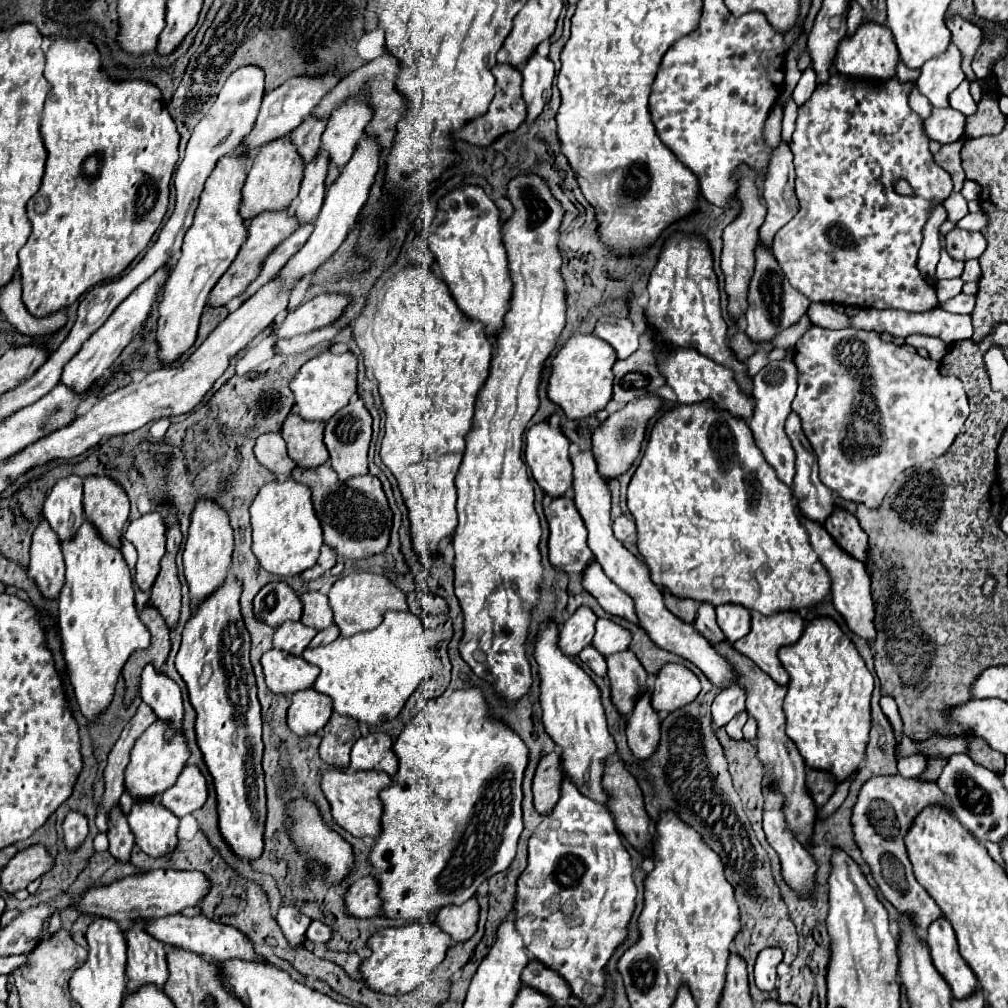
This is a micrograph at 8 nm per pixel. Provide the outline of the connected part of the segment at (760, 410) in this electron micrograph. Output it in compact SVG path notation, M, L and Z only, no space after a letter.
M789 347L785 359L775 363L777 369L773 367L765 367L761 369L755 377L753 377L753 397L755 397L755 413L753 419L749 421L749 427L767 459L767 463L777 471L777 477L787 483L793 485L793 475L795 475L795 453L791 447L789 437L783 431L783 423L787 419L787 415L791 413L791 401L797 393L797 379L799 379L799 369L795 365L795 349Z

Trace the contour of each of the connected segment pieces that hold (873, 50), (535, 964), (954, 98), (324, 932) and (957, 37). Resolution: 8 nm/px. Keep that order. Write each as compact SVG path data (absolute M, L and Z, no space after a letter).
M865 21L857 27L857 31L849 37L845 37L839 47L837 47L837 55L835 55L835 69L839 73L843 73L845 77L853 77L853 79L875 79L875 81L883 81L895 75L895 65L899 63L899 51L895 47L895 39L891 35L891 29L887 25L879 25L873 21Z
M531 961L523 969L523 985L543 991L553 999L553 1003L565 1003L567 997L571 995L571 987L567 985L567 979L555 969L545 967L541 961Z
M967 79L957 87L957 91L953 91L949 103L951 103L953 109L961 111L963 115L975 113L975 101L973 101L973 97L971 97L971 93L969 93L969 81L967 81Z
M311 921L305 937L313 943L325 943L331 939L331 929L325 925L325 923L319 923L319 921Z
M959 15L949 19L947 21L947 27L949 31L953 33L953 43L959 47L959 51L963 51L963 61L961 61L961 67L965 71L966 78L973 82L977 78L971 69L971 61L981 45L981 39L983 39L983 33L981 29L977 29L977 25L961 19Z

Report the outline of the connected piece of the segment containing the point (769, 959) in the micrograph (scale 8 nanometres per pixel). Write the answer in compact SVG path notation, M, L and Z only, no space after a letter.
M763 949L755 961L755 985L761 991L773 991L777 981L777 965L783 961L781 949Z

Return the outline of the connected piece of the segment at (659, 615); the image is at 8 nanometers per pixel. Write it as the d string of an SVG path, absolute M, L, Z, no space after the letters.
M581 451L579 455L571 457L573 461L573 501L587 525L589 531L589 549L595 557L595 561L603 567L605 575L611 577L619 589L623 589L627 595L633 597L635 601L635 613L637 619L641 623L641 627L649 633L649 637L653 639L653 643L657 643L661 649L673 651L677 655L681 655L683 659L695 663L707 677L711 683L725 687L729 683L735 681L735 671L729 667L729 663L723 663L725 659L721 655L715 653L715 649L711 647L711 643L707 639L703 639L703 635L699 631L695 631L695 627L683 619L677 619L663 601L663 593L661 589L651 581L649 569L647 565L637 559L619 539L615 539L613 529L611 529L611 491L607 481L599 475L597 471L597 461L593 455L587 455L587 451Z

